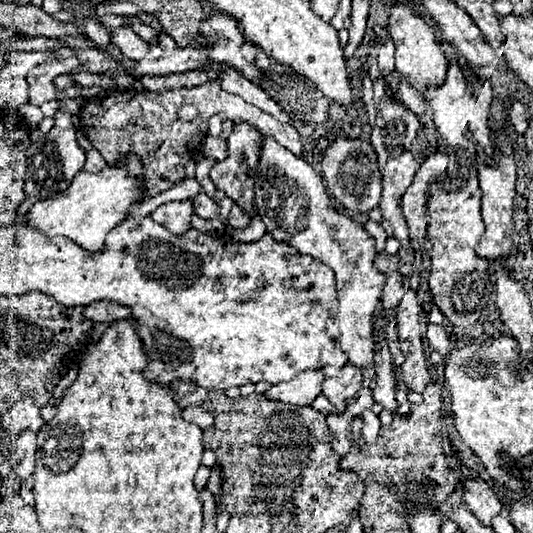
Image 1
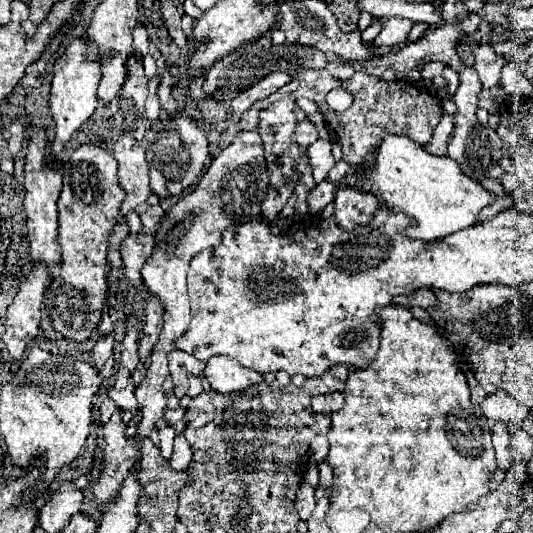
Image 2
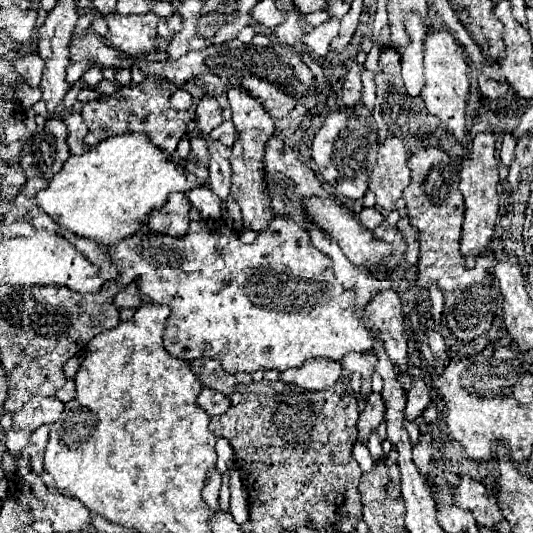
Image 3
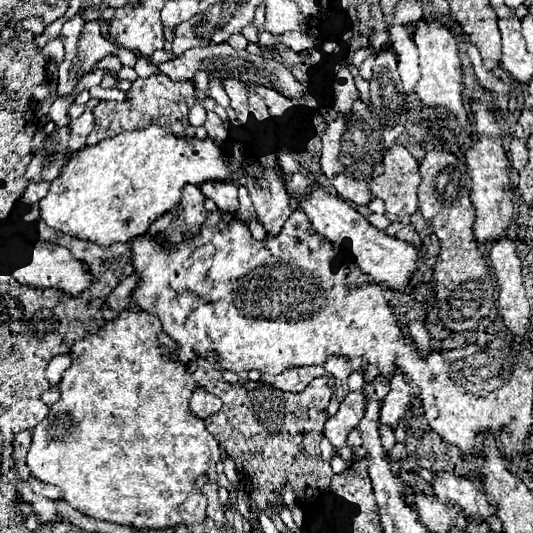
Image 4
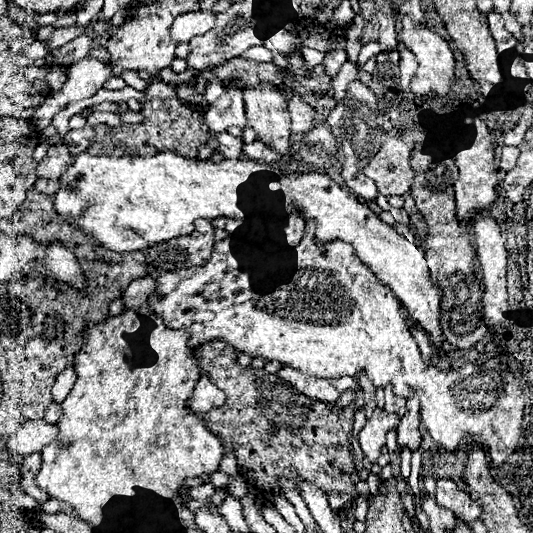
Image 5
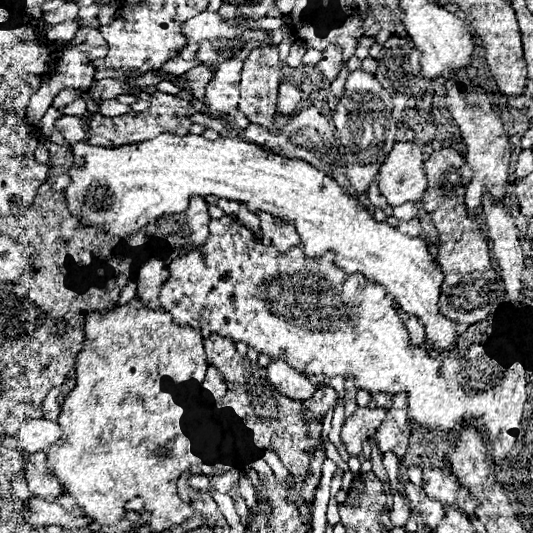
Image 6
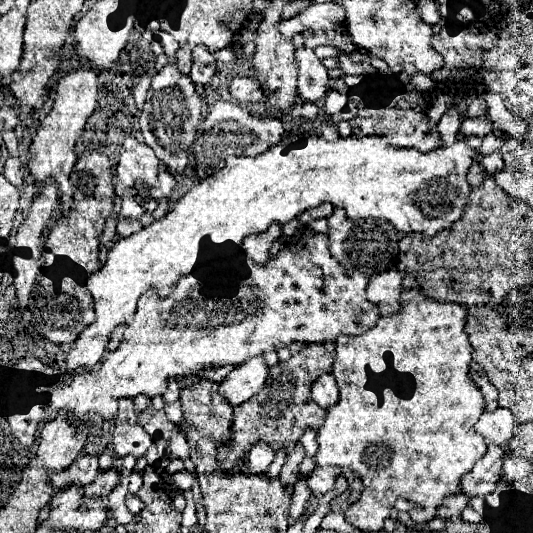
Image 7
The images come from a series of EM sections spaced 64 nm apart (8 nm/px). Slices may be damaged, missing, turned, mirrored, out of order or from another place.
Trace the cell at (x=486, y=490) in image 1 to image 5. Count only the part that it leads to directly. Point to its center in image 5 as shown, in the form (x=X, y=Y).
(x=447, y=492)

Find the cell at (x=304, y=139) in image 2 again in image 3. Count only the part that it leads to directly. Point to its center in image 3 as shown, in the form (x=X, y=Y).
(x=227, y=133)

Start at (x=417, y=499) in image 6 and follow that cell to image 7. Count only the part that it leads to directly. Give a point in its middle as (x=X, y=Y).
(x=106, y=481)

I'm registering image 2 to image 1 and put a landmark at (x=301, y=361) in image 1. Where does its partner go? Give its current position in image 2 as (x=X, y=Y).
(x=225, y=347)

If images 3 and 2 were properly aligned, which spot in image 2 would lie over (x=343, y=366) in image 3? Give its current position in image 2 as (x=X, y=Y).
(x=199, y=367)

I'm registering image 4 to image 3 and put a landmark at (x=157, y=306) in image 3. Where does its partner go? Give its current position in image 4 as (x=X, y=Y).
(x=144, y=311)

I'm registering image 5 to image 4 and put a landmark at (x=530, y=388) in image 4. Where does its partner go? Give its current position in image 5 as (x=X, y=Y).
(x=522, y=406)

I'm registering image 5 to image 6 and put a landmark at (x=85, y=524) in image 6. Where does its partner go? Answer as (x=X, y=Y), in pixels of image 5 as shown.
(x=83, y=530)

